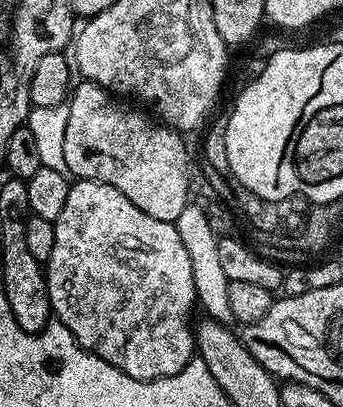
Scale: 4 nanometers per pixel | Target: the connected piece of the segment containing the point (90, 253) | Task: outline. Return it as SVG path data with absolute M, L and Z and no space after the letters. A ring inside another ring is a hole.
M78 179L73 182L68 191L68 200L64 203L64 211L53 221L56 231L56 244L52 246L52 255L44 262L44 272L46 275L46 290L50 300L50 312L90 353L95 353L100 359L112 363L124 375L132 375L132 379L141 381L155 381L176 375L176 371L184 371L188 363L196 356L196 346L194 344L195 326L190 325L190 316L196 313L196 283L192 277L192 259L188 259L188 250L184 247L183 240L180 239L180 231L173 221L164 219L152 219L152 215L144 215L132 199L124 199L116 187L108 183L100 183L93 179Z

